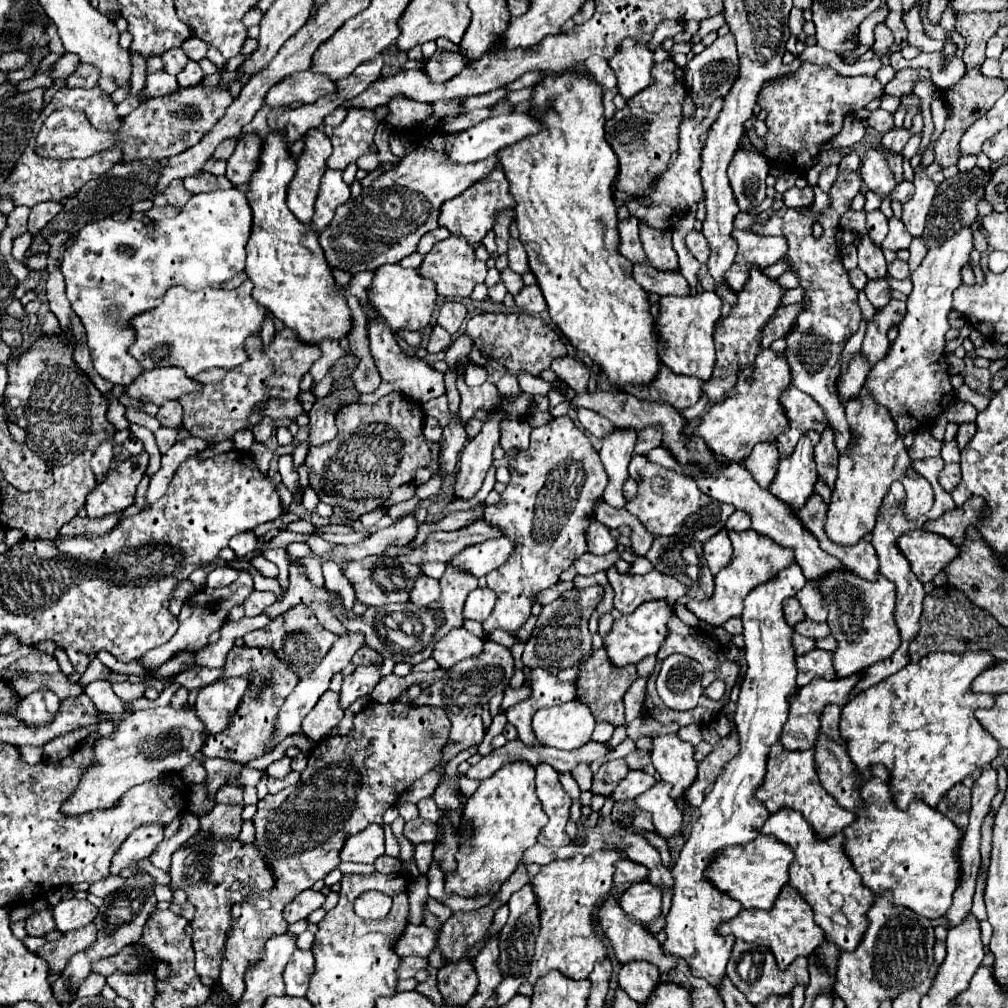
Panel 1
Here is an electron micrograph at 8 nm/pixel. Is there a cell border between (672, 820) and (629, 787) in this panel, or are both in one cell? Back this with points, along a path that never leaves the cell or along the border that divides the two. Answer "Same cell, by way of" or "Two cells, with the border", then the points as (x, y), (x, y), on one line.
Two cells, with the border (635, 799), (638, 796), (640, 796), (640, 794), (643, 794), (646, 790), (652, 789), (657, 784), (657, 781)

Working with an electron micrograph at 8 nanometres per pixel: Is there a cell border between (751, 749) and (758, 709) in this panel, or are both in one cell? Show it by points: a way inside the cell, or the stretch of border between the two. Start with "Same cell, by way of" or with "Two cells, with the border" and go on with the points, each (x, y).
Same cell, by way of (756, 729)

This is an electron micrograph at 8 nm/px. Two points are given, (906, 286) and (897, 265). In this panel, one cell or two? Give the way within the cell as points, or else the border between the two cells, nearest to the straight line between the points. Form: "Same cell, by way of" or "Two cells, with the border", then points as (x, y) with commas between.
Two cells, with the border (887, 273), (890, 273), (890, 276), (893, 276), (895, 279), (898, 280), (911, 278)

